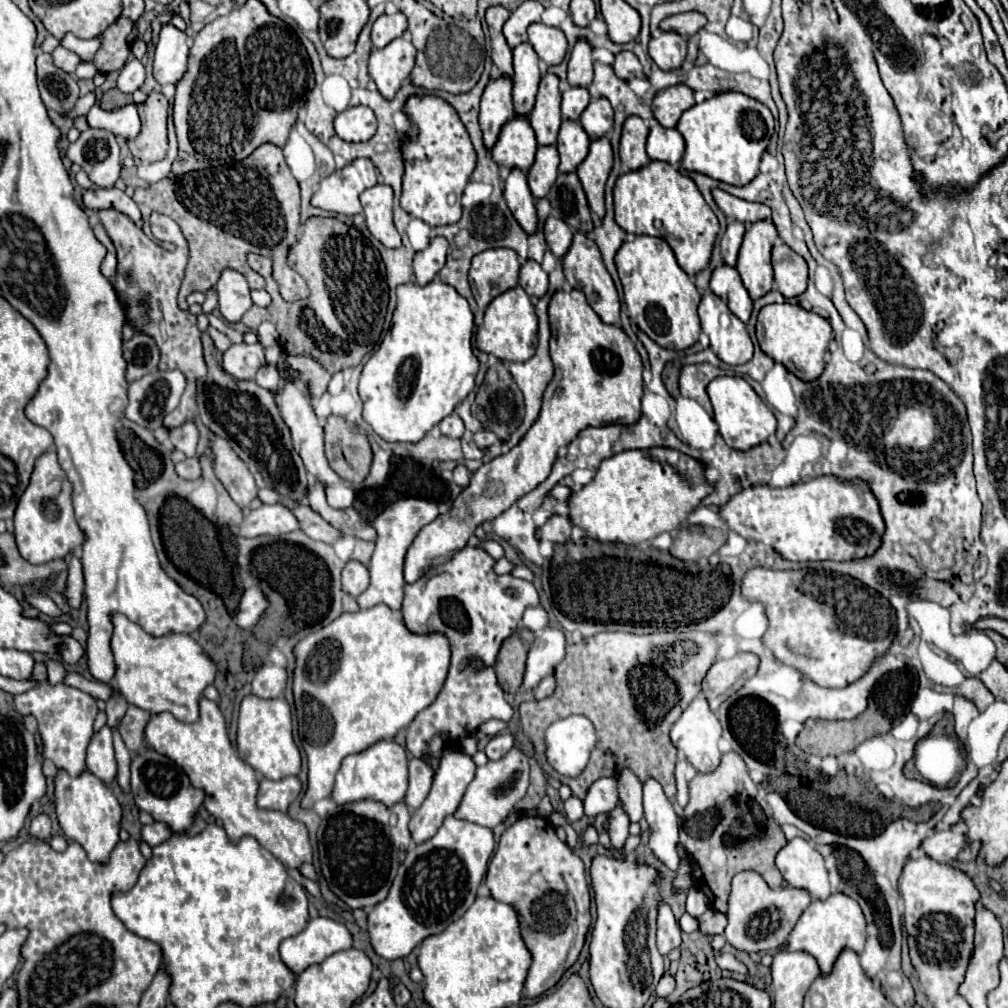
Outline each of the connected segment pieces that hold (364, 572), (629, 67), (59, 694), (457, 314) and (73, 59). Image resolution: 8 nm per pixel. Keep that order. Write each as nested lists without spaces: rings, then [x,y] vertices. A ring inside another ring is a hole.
[[[356,560],[348,562],[342,570],[342,588],[344,592],[348,592],[350,596],[358,596],[362,594],[370,584],[370,576],[368,576],[368,568]]]
[[[620,52],[614,60],[614,72],[620,80],[644,78],[644,66],[640,64],[634,52]]]
[[[36,662],[34,674],[30,680],[34,682],[34,686],[24,694],[14,696],[14,710],[22,716],[34,716],[38,720],[44,758],[52,760],[58,768],[66,770],[70,776],[80,774],[82,770],[86,770],[86,748],[94,732],[92,730],[94,718],[98,714],[96,700],[90,694],[66,684],[52,686],[48,682],[44,662]]]
[[[434,278],[428,286],[402,284],[398,288],[398,306],[392,318],[392,330],[380,348],[364,364],[358,394],[364,402],[362,418],[386,442],[420,442],[440,420],[450,416],[454,408],[472,392],[478,372],[478,360],[472,354],[472,312],[468,302],[448,284]]]
[[[58,46],[58,48],[52,52],[52,56],[54,56],[54,64],[56,64],[60,70],[68,72],[68,74],[72,74],[72,72],[76,70],[76,66],[80,64],[80,58],[78,58],[72,50],[66,50],[63,46]]]

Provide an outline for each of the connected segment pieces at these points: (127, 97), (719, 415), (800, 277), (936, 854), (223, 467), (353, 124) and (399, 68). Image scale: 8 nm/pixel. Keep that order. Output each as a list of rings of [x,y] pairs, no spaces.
[[[114,88],[114,90],[104,92],[100,106],[102,106],[104,110],[116,110],[116,108],[122,108],[122,106],[132,104],[132,102],[134,102],[134,100],[132,100],[132,94],[122,94],[118,88]]]
[[[720,376],[710,382],[708,396],[714,406],[714,420],[720,428],[724,442],[738,452],[746,452],[762,442],[766,442],[776,432],[776,418],[772,410],[762,402],[762,398],[752,390],[752,386],[740,376]]]
[[[776,242],[772,250],[774,284],[784,298],[796,298],[806,292],[808,266],[800,254],[788,248],[784,242]]]
[[[940,830],[932,832],[928,838],[922,840],[922,850],[940,864],[950,864],[958,852],[966,846],[966,836],[956,830]]]
[[[212,434],[210,436],[210,448],[214,454],[214,472],[218,480],[224,484],[230,498],[240,506],[248,508],[248,504],[256,498],[256,482],[246,464],[240,460],[240,456],[232,450],[228,440]]]
[[[352,106],[336,116],[336,134],[346,142],[366,142],[376,132],[376,116],[368,106]]]
[[[404,38],[392,40],[382,50],[372,50],[368,62],[370,76],[386,100],[394,100],[396,92],[410,76],[414,60],[416,60],[416,48]]]

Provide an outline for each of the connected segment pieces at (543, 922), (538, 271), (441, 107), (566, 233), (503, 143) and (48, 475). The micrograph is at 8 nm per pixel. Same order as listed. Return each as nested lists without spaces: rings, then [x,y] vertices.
[[[520,816],[502,834],[488,870],[486,886],[490,896],[516,908],[522,940],[532,954],[524,992],[526,998],[536,998],[560,980],[582,950],[590,926],[590,892],[584,862],[556,836],[546,818]]]
[[[528,260],[520,270],[520,282],[524,292],[532,298],[542,298],[548,292],[548,274],[534,260]]]
[[[432,94],[410,98],[406,104],[406,114],[412,118],[416,132],[402,144],[406,170],[400,206],[404,212],[420,218],[432,228],[454,224],[462,216],[460,196],[476,166],[476,152],[466,128],[456,110]]]
[[[550,216],[544,224],[544,236],[548,242],[548,248],[552,250],[552,254],[556,258],[562,258],[570,244],[572,244],[572,230],[568,228],[568,224],[564,224],[564,220]]]
[[[512,118],[500,132],[496,146],[492,148],[492,160],[506,170],[522,170],[524,174],[534,164],[536,154],[536,136],[526,118]]]
[[[50,448],[38,456],[28,488],[18,500],[14,514],[14,536],[20,554],[32,564],[44,564],[64,558],[74,548],[84,544],[84,534],[78,528],[72,508],[72,486],[58,464],[56,450]]]

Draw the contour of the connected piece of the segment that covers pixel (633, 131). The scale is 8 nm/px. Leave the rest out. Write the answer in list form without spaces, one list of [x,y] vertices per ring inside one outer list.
[[[638,116],[626,118],[620,140],[620,160],[626,170],[640,170],[642,166],[650,164],[650,158],[646,154],[646,138],[648,126],[644,120]]]

